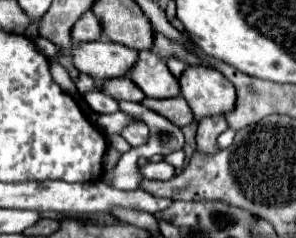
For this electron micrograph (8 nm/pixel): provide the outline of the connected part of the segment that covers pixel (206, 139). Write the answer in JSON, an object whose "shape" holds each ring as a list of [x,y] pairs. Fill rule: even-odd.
{"shape":[[[208,116],[208,118],[202,118],[198,122],[198,134],[196,134],[198,150],[202,150],[206,154],[214,154],[218,150],[216,138],[226,128],[228,128],[228,124],[226,124],[226,118],[224,116]]]}

